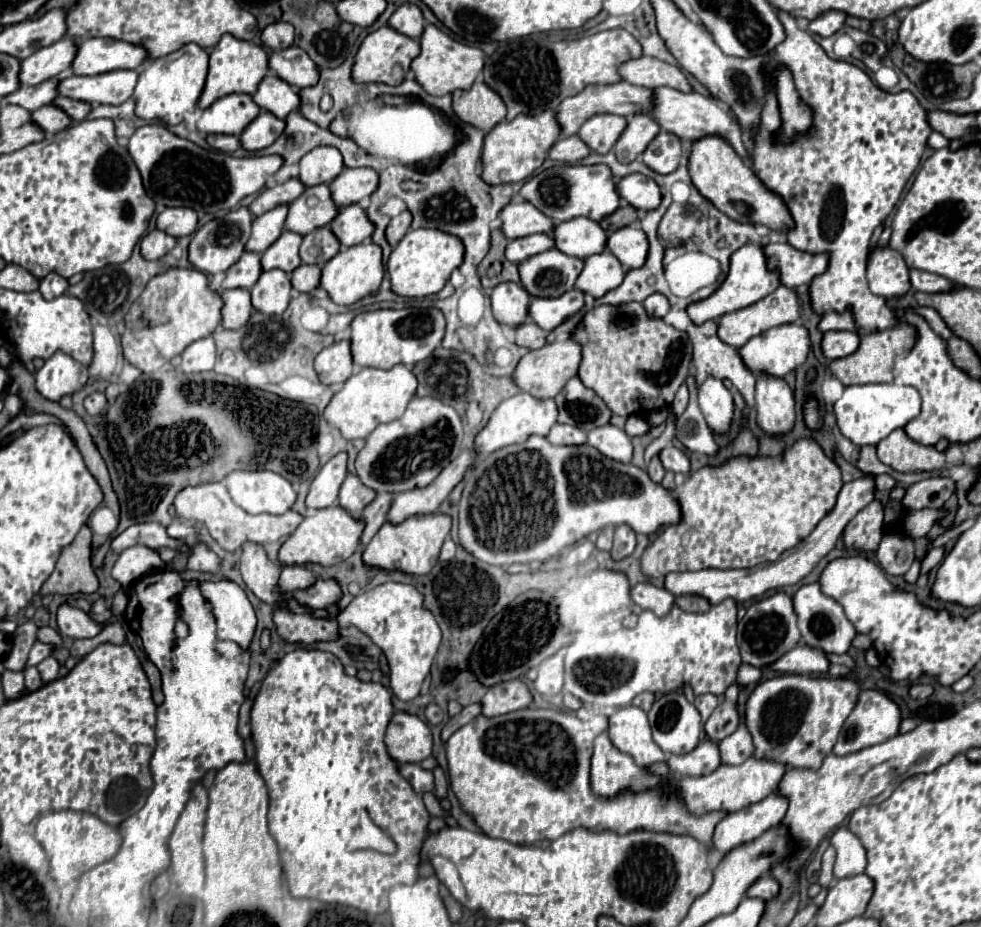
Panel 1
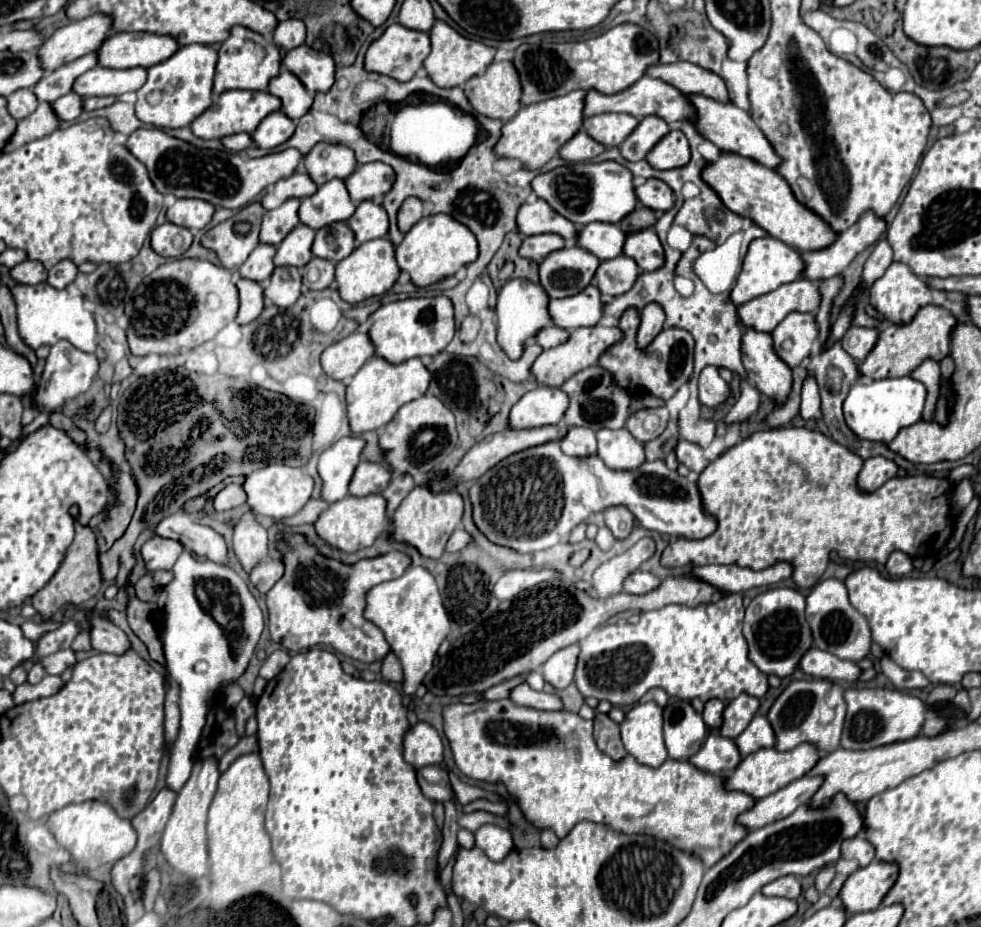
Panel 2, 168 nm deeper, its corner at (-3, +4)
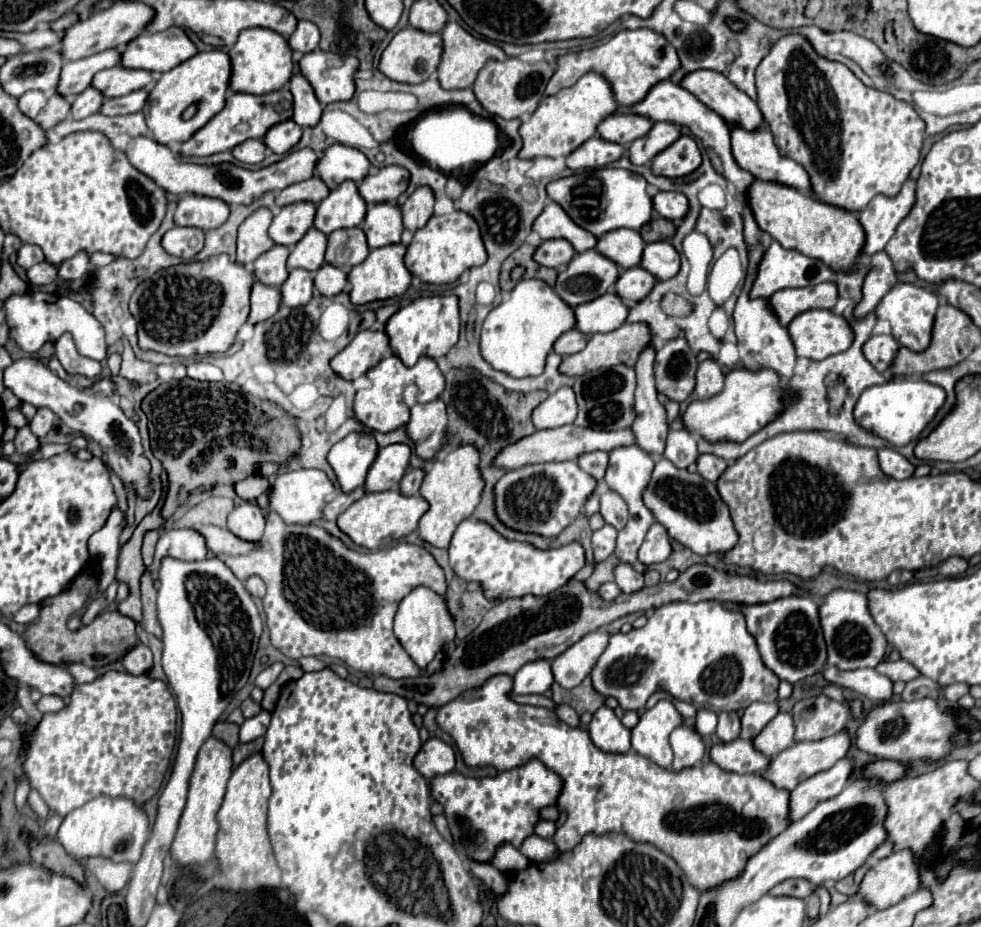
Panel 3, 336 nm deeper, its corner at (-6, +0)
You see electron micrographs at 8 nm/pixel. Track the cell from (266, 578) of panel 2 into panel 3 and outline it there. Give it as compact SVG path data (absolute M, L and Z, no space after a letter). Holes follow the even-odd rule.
M249 577L245 581L245 587L247 591L253 595L253 597L263 597L265 595L265 583L259 579L259 577Z

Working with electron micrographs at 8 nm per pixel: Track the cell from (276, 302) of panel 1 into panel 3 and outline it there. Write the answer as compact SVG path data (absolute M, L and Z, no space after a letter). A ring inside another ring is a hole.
M293 269L285 285L281 285L283 305L301 307L313 297L313 275L307 269Z

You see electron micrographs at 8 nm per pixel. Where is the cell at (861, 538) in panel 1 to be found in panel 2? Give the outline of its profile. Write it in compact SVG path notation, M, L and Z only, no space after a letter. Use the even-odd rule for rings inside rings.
M794 426L780 427L770 429L770 431L760 431L750 435L748 439L736 443L734 447L730 447L728 451L724 451L718 459L714 459L698 477L698 491L702 497L702 507L706 515L716 517L718 527L712 535L704 537L704 539L686 539L686 537L676 537L668 543L668 547L662 553L660 563L664 567L682 567L682 565L710 565L710 563L736 563L740 567L750 567L750 569L764 569L768 565L774 565L778 561L788 561L794 567L794 575L798 577L798 587L806 589L806 587L814 587L818 583L818 579L822 577L826 565L828 565L828 555L830 551L836 551L842 559L854 559L854 561L876 561L876 563L884 563L888 559L888 555L892 551L904 551L910 557L936 557L938 551L946 545L950 533L952 533L952 519L948 513L948 499L950 499L950 483L946 479L934 479L934 477L926 477L926 475L916 475L916 477L896 477L892 481L886 481L880 489L876 489L874 493L860 493L856 489L856 475L862 469L862 459L848 451L846 447L838 445L836 441L832 441L830 437L822 435L820 431L810 431L804 427L798 428Z

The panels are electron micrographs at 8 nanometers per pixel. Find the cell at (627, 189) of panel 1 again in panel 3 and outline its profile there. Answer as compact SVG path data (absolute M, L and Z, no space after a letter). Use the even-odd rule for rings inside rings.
M661 191L653 197L653 209L655 209L655 213L659 213L665 219L681 221L689 211L689 201L679 191Z

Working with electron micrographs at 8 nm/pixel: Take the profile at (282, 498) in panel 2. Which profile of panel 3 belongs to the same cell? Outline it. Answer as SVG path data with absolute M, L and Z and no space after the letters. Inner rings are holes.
M291 469L277 475L269 489L269 511L279 513L285 523L313 523L323 517L327 495L333 493L333 483L325 471L319 469Z

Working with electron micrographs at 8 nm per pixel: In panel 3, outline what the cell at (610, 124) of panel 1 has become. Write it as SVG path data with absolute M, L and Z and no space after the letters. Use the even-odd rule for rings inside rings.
M615 113L615 115L607 117L605 121L601 121L601 125L597 127L597 133L605 141L629 145L631 141L649 133L651 127L653 127L653 121L649 117L643 117L637 113L627 113L627 115Z

